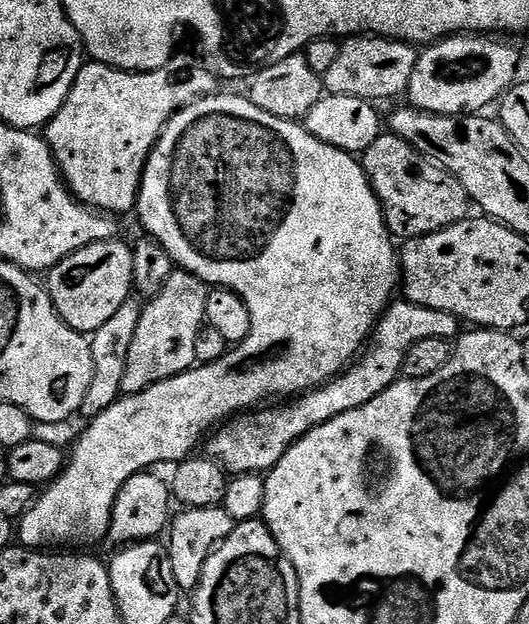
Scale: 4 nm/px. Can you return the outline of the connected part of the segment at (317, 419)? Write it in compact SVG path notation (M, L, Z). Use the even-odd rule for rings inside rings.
M405 299L395 300L386 308L382 318L374 326L370 340L366 342L360 356L345 373L340 373L333 381L319 385L317 389L311 389L310 392L285 403L247 411L215 428L209 438L209 441L211 440L209 456L230 475L265 474L285 455L288 447L295 445L310 429L323 425L336 415L344 415L344 411L352 411L376 399L376 395L380 395L389 385L399 380L404 355L408 355L408 347L412 347L412 343L420 343L420 339L450 341L457 338L459 333L460 322L451 313L414 305ZM274 407L275 409L270 409Z

